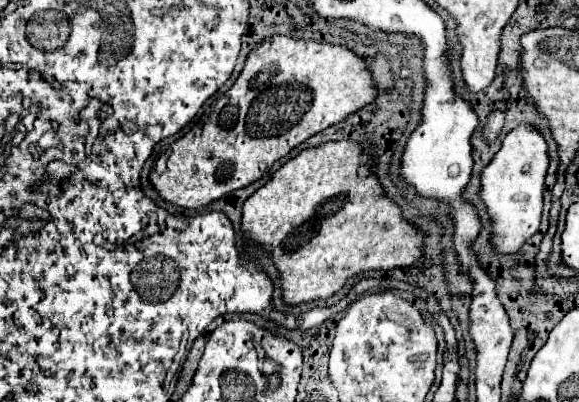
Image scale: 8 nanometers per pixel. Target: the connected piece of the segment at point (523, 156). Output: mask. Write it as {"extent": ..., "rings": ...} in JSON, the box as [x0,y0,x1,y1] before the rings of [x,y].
{"extent":[481,123,549,253],"rings":[[[531,123],[507,133],[499,153],[481,175],[481,197],[493,219],[491,241],[499,253],[515,253],[537,229],[543,209],[543,183],[549,167],[545,137]]]}

